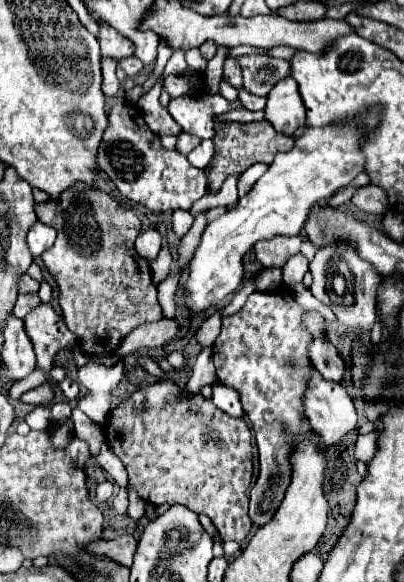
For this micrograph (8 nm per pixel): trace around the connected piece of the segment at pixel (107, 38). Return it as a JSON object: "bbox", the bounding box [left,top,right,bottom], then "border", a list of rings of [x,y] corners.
{"bbox":[99,27,135,59],"border":[[[101,27],[99,43],[101,43],[101,53],[113,59],[133,57],[135,53],[135,45],[127,37],[123,37],[119,31],[113,31],[111,27]]]}

